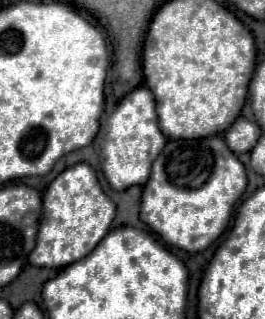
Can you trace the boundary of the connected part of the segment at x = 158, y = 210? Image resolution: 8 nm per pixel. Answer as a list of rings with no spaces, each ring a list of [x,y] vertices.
[[[208,136],[200,140],[168,140],[162,154],[154,160],[150,180],[142,190],[140,220],[146,222],[166,244],[186,252],[202,252],[224,232],[234,204],[246,190],[246,170],[236,154],[226,146],[222,136]]]

